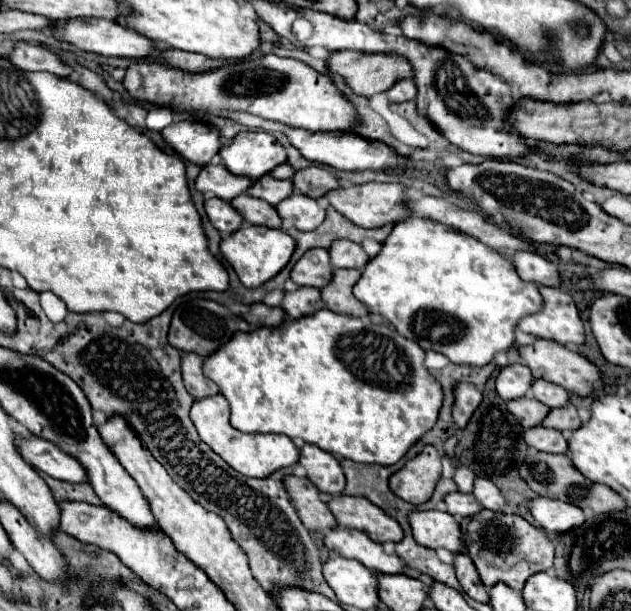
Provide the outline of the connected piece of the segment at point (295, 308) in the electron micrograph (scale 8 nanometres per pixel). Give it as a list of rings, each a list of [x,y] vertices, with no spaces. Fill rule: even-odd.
[[[299,287],[295,291],[287,291],[285,293],[285,299],[283,299],[281,307],[287,311],[289,319],[297,319],[301,315],[317,313],[315,309],[325,309],[325,303],[321,301],[319,289]],[[313,303],[315,303],[315,307],[313,307]]]

